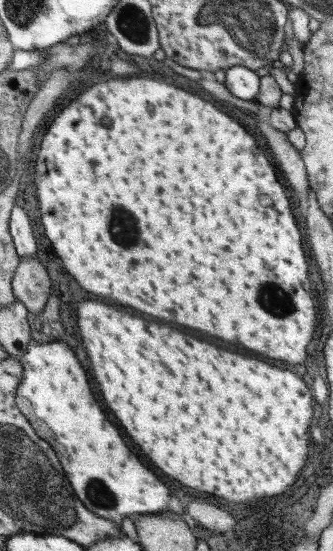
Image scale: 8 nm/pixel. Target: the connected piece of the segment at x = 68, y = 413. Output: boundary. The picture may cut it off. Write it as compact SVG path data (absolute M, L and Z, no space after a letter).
M31 338L19 362L23 374L16 390L16 405L37 436L53 447L79 503L119 526L125 516L171 511L169 488L143 466L117 426L107 418L75 351L61 339L42 343Z

